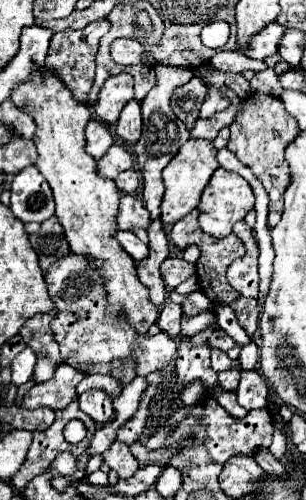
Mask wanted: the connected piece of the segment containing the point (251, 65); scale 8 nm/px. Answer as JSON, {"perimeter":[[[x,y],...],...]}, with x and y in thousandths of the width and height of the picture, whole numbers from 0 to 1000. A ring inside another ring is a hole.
{"perimeter":[[[709,102],[683,126],[716,138],[716,142],[761,142],[761,146],[788,146],[801,138],[827,138],[827,142],[866,142],[873,130],[859,122],[833,122],[820,114],[801,114],[781,102]]]}

